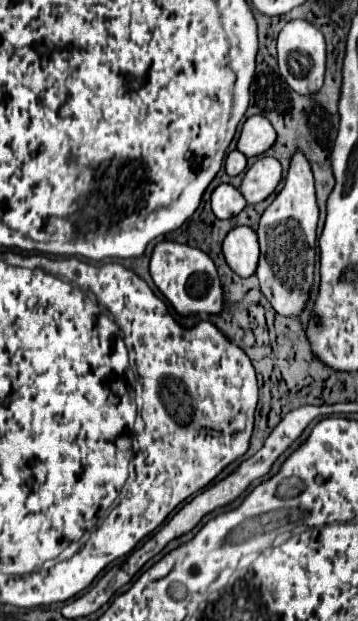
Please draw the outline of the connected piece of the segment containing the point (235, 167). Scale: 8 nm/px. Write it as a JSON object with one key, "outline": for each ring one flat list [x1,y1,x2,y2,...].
{"outline":[[232,150,232,152,226,156,224,168,226,168,226,174,228,174,228,176,240,174,240,172,246,168,246,156,240,154,238,150]]}

